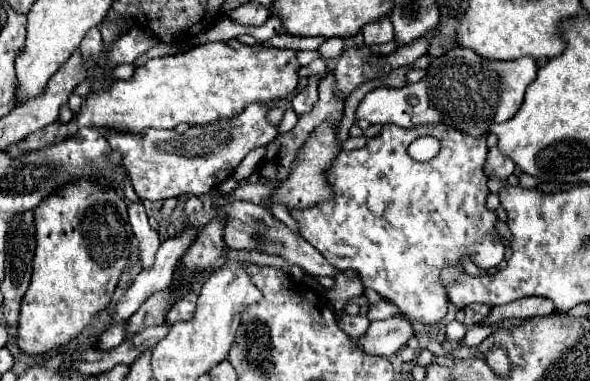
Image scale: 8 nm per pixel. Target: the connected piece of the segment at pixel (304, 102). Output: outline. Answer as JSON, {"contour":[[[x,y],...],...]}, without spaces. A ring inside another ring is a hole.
{"contour":[[[313,76],[313,78],[309,78],[309,84],[293,96],[291,104],[293,104],[293,110],[297,112],[297,116],[301,116],[301,114],[307,114],[309,110],[313,110],[315,102],[317,102],[317,78]]]}

